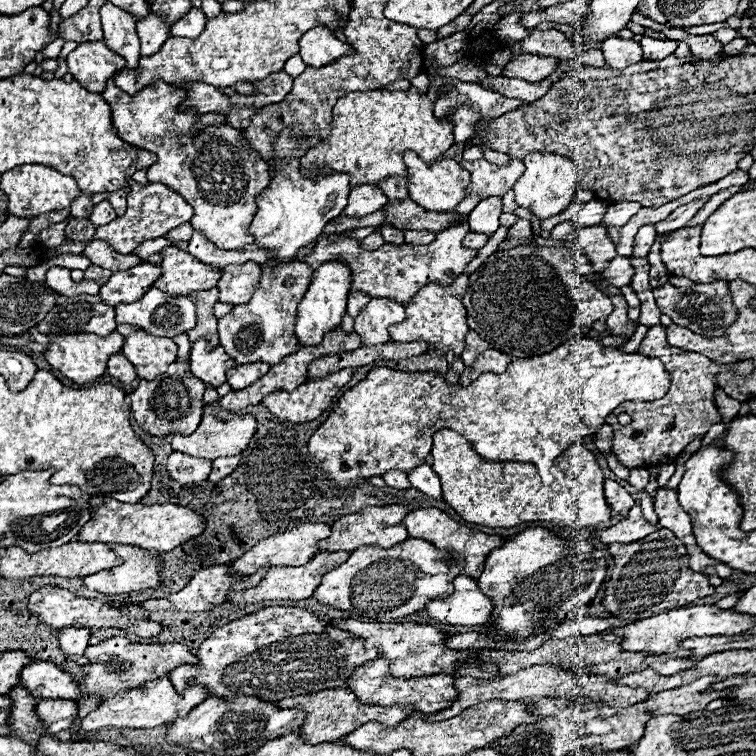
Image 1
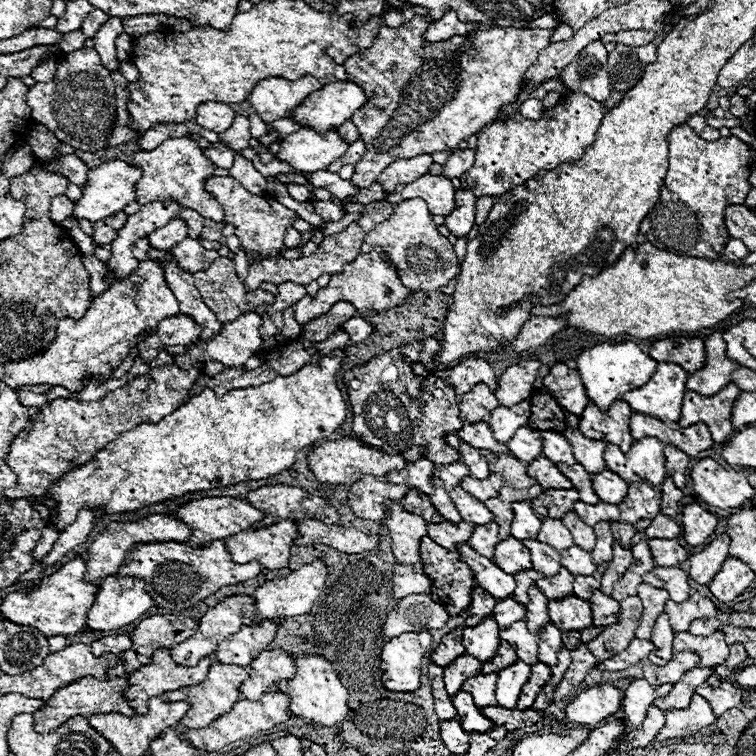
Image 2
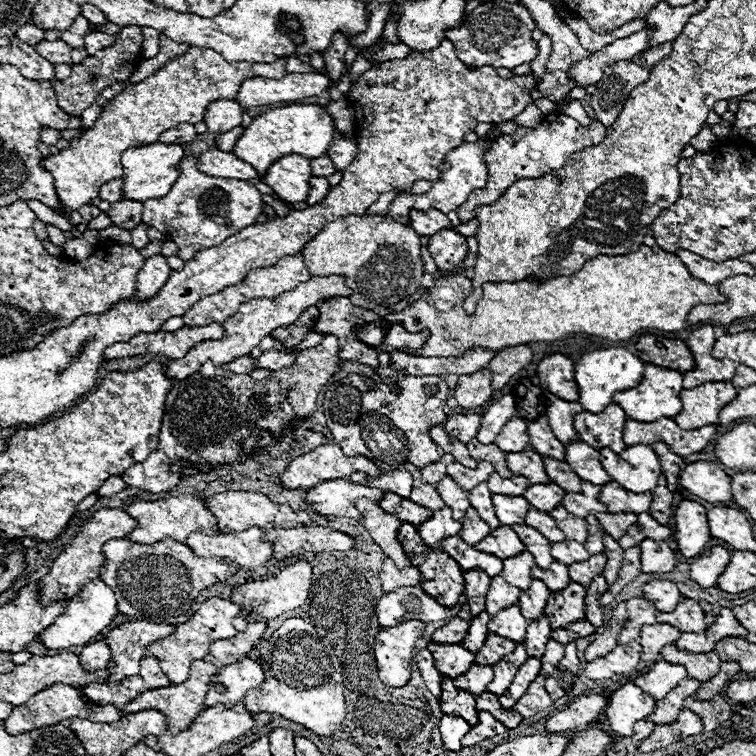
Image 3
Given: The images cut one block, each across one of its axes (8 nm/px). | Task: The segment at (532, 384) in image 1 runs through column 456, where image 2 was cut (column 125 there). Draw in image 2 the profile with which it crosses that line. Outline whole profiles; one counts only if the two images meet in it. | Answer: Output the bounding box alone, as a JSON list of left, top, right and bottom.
[4,364,200,500]

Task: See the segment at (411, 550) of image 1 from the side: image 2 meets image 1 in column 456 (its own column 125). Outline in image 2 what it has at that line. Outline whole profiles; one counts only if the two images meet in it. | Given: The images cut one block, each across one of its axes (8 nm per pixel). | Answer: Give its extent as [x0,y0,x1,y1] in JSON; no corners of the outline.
[116,542,262,612]

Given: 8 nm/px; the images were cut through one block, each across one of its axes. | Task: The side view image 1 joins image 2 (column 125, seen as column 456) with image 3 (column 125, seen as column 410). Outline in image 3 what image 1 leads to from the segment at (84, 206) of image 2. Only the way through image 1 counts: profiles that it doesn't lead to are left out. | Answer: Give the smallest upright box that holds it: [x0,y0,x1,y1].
[122,142,184,202]

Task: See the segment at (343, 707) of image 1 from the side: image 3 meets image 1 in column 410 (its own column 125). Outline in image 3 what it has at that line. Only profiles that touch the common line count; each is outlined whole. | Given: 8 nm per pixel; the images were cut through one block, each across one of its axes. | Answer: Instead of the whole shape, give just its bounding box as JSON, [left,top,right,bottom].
[124,660,216,734]

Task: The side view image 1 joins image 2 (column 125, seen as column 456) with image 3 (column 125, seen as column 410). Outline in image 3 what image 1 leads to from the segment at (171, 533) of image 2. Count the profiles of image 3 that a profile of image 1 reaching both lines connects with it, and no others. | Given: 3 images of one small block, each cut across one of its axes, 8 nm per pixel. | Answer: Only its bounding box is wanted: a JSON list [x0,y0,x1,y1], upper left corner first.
[40,508,138,604]

